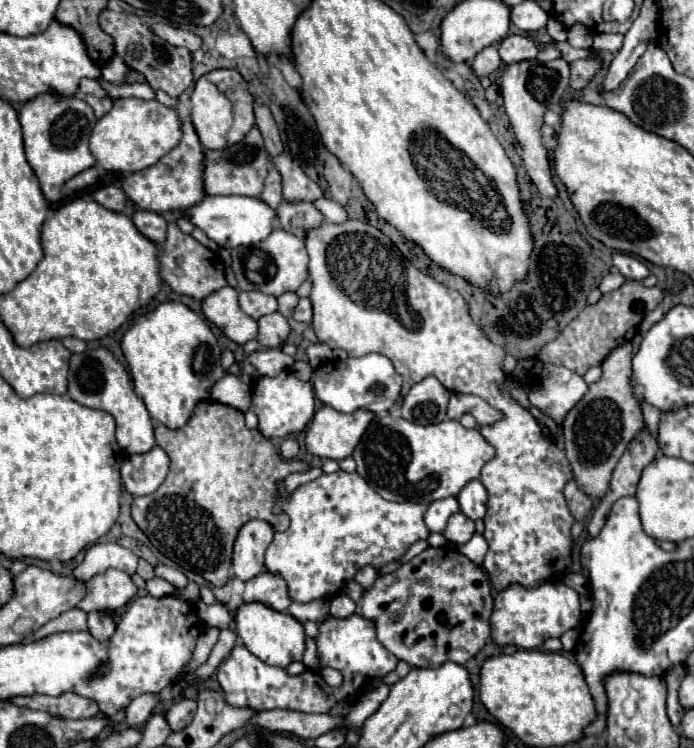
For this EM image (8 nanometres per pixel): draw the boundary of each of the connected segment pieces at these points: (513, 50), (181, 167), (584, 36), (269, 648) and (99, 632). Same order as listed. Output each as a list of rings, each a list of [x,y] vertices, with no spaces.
[[[507,36],[503,42],[499,42],[497,50],[503,64],[507,66],[523,62],[523,60],[533,60],[537,56],[535,42],[525,36]]]
[[[183,118],[181,122],[183,138],[181,142],[165,154],[157,164],[133,172],[127,178],[123,178],[121,188],[125,190],[127,198],[131,198],[139,208],[151,210],[151,212],[167,212],[167,210],[183,210],[197,206],[205,198],[203,190],[203,148],[195,134],[195,128],[189,118]]]
[[[573,24],[567,28],[567,42],[573,46],[573,48],[589,48],[593,44],[593,34],[583,26],[583,24]]]
[[[259,602],[241,604],[235,612],[235,630],[241,636],[243,644],[265,664],[287,668],[293,662],[301,662],[305,654],[305,630],[303,626],[289,614],[275,612]]]
[[[89,612],[89,632],[95,640],[109,642],[109,638],[115,634],[115,622],[101,612]]]

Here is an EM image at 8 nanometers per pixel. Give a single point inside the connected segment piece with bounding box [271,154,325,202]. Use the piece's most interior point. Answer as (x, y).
(297, 187)

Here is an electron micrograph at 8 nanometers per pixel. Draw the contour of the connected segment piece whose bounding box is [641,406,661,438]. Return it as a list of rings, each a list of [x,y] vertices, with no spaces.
[[[643,406],[641,408],[643,410],[643,418],[645,418],[645,426],[649,428],[649,432],[651,432],[651,436],[653,438],[657,438],[657,424],[659,424],[659,410],[655,410],[653,406]]]

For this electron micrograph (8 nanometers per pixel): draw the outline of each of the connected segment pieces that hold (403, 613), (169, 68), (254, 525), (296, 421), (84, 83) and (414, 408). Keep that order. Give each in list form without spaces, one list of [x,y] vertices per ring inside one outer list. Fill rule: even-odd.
[[[455,546],[423,550],[419,556],[401,564],[397,570],[379,576],[373,588],[367,590],[361,598],[361,616],[375,624],[379,642],[399,660],[405,660],[415,668],[437,668],[445,662],[465,664],[471,660],[489,638],[491,612],[493,594],[485,570],[473,564]]]
[[[103,10],[99,14],[99,24],[101,28],[113,36],[115,40],[115,52],[131,66],[133,70],[141,72],[151,88],[163,90],[169,96],[177,98],[185,88],[193,84],[193,74],[191,74],[191,52],[187,48],[177,48],[171,46],[167,40],[151,32],[151,28],[135,14],[127,12],[113,12],[113,10]]]
[[[265,520],[247,522],[235,540],[233,572],[239,580],[251,580],[265,570],[263,554],[273,540],[273,528]]]
[[[281,372],[275,378],[261,376],[253,386],[251,410],[259,418],[259,432],[265,438],[285,438],[289,434],[297,434],[307,428],[315,414],[315,394],[309,382],[299,380],[293,372]]]
[[[83,78],[83,80],[81,80],[79,92],[81,92],[81,94],[93,94],[93,96],[99,96],[99,98],[109,96],[107,90],[105,90],[97,80],[89,80],[89,78]]]
[[[433,376],[417,382],[403,400],[403,418],[415,424],[439,424],[447,418],[451,392]]]

